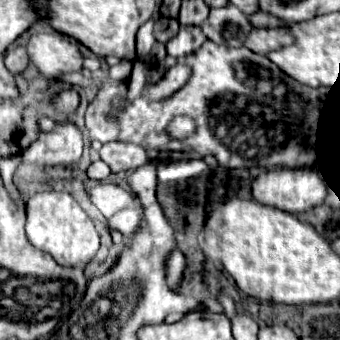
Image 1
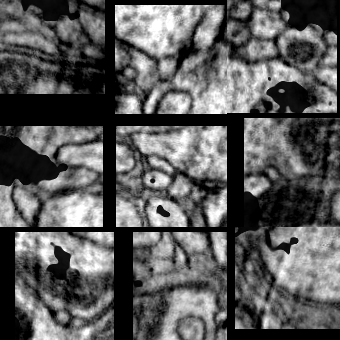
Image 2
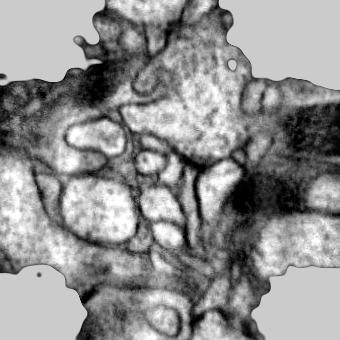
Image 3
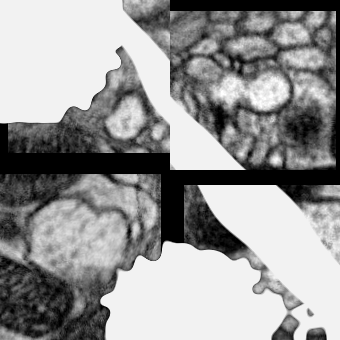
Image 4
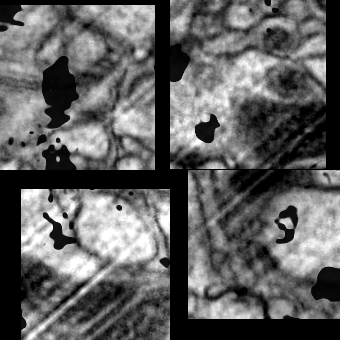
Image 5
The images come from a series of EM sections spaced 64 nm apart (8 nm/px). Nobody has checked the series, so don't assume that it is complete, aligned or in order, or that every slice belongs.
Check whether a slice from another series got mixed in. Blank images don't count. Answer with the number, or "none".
none

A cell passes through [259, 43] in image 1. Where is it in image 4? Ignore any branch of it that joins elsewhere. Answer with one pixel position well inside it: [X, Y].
[311, 58]

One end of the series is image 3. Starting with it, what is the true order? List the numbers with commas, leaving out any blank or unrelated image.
3, 2, 5, 1, 4

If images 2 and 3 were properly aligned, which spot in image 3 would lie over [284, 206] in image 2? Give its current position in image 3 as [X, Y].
[254, 195]

